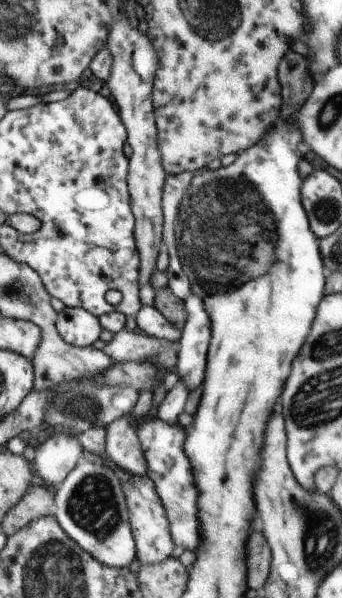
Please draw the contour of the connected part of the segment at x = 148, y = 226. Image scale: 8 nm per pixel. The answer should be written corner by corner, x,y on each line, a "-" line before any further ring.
127,16
118,18
110,25
106,47
110,50
113,64
107,81
111,94
119,109
119,116
127,129
127,142
132,147
127,173
130,205
135,217
134,237
140,258
138,278
140,305
152,306
155,302
155,289
151,284
152,274
157,270
157,257
161,252
163,233
162,192
166,171
161,164
158,149
158,130
155,124
153,104
153,81
158,60
156,50
146,35
132,29

